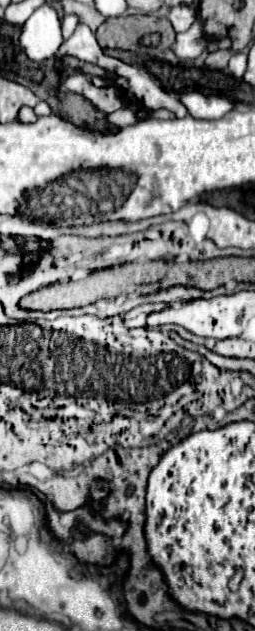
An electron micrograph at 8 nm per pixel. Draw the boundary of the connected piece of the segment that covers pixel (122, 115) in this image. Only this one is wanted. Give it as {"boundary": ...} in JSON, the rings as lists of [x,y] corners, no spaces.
{"boundary":[[[127,108],[107,114],[107,116],[105,116],[105,120],[107,120],[107,124],[117,126],[117,128],[121,128],[121,126],[129,126],[129,124],[137,122],[137,120],[135,120],[135,114],[133,114],[131,110],[127,110]]]}

